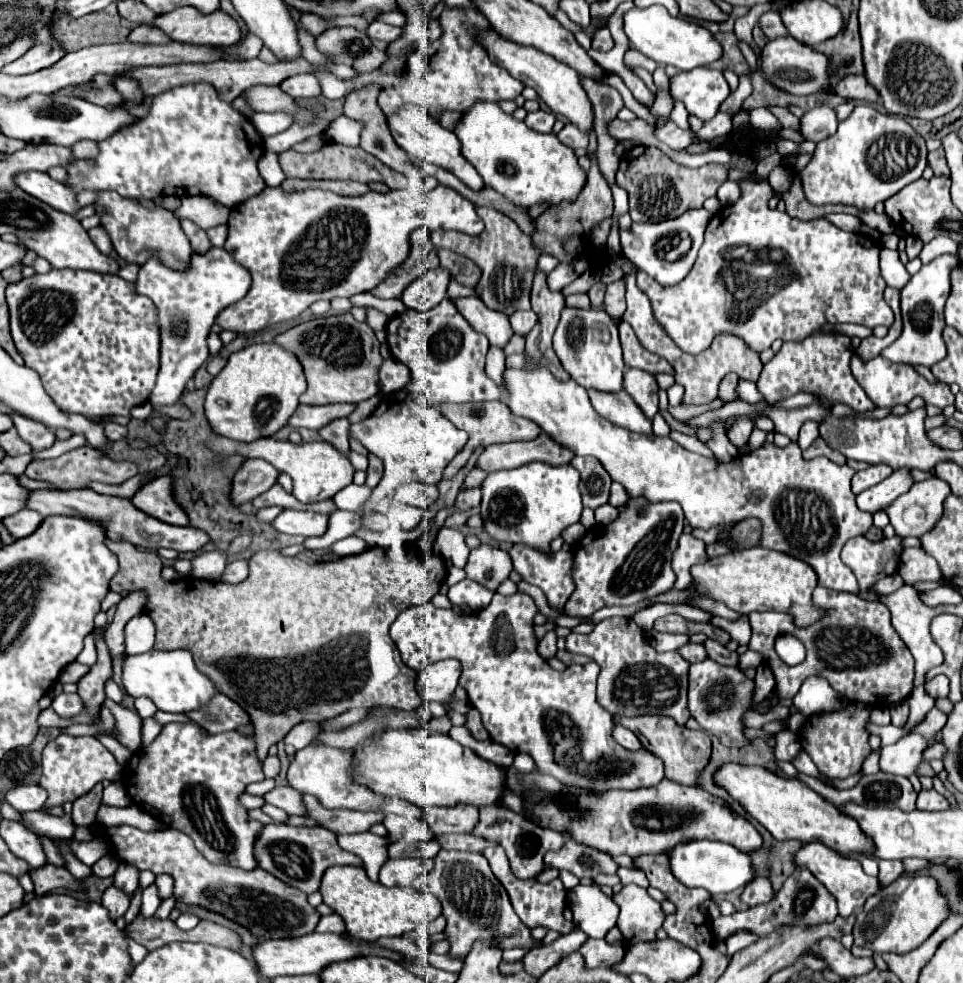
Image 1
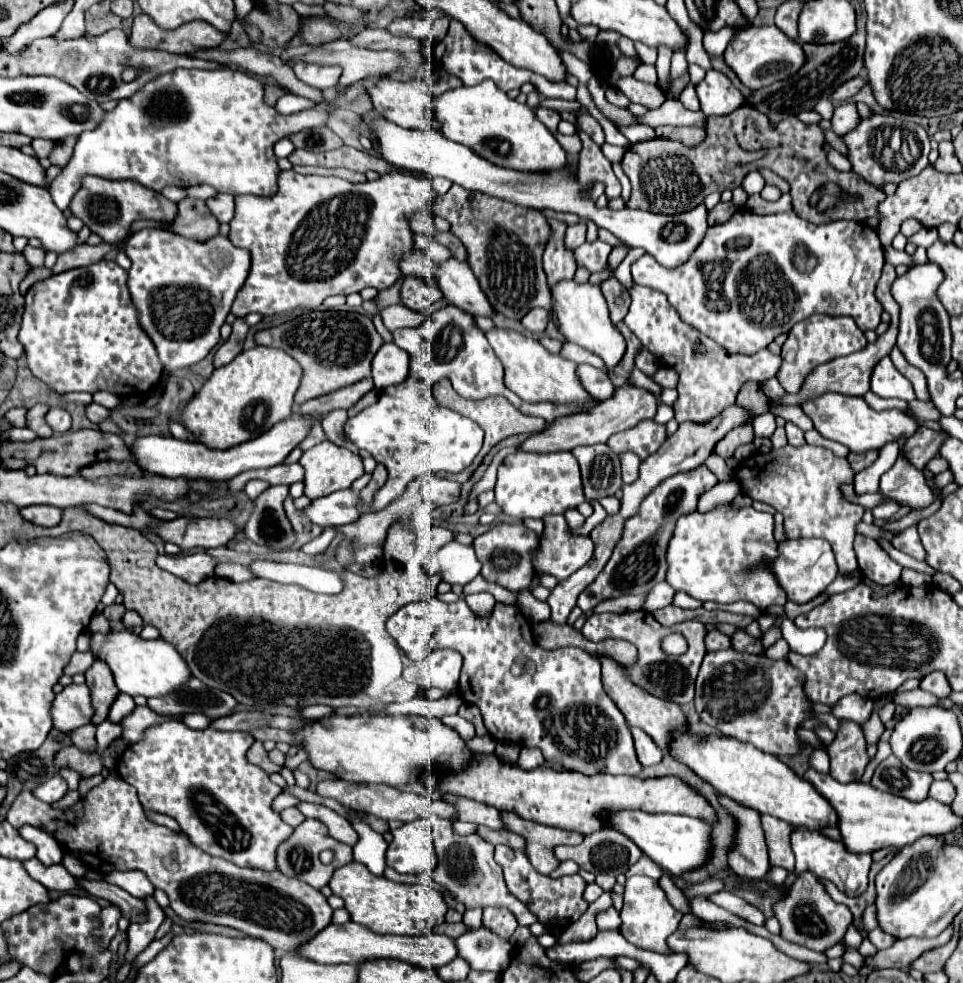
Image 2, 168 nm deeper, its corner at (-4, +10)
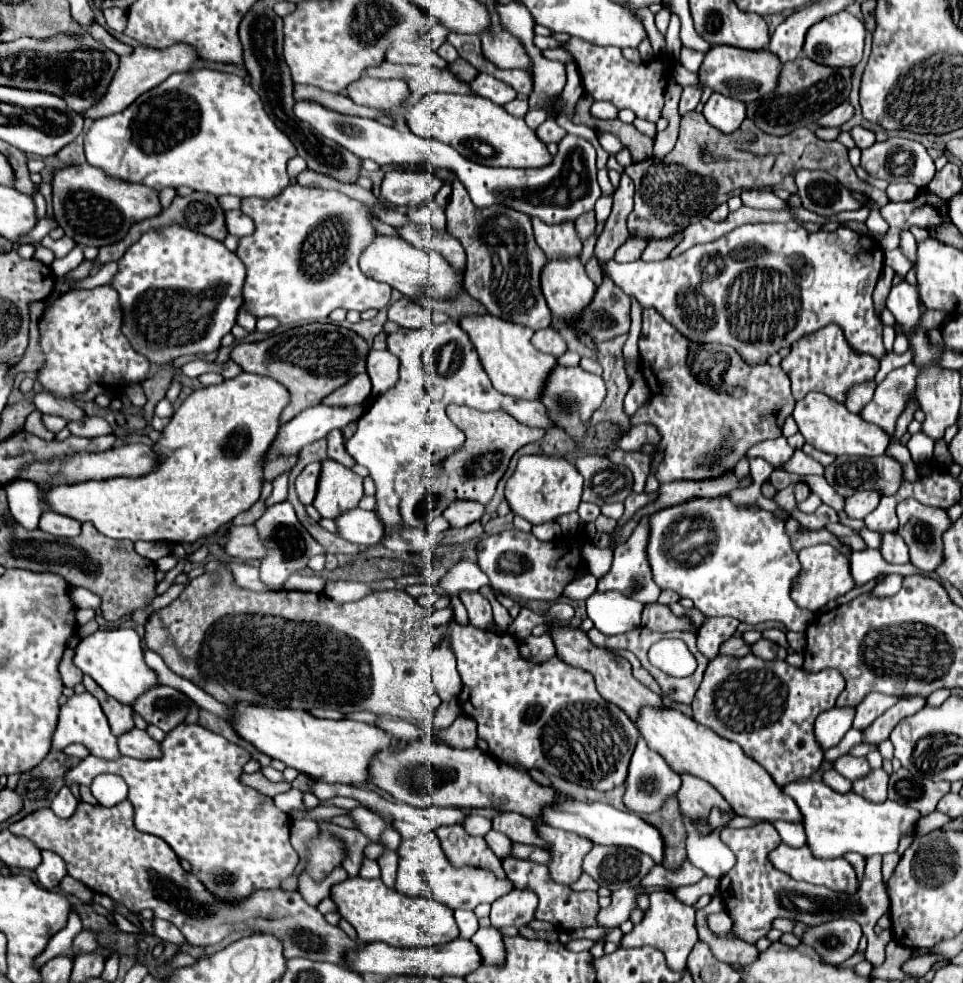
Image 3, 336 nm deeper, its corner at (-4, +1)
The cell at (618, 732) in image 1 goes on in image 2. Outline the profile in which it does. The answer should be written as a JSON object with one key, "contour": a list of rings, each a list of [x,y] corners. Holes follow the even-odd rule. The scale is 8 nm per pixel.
{"contour":[[[630,728],[630,730],[632,730],[632,736],[634,736],[638,760],[642,762],[642,766],[658,764],[662,760],[662,754],[664,752],[652,742],[652,738],[644,730],[640,730],[640,728]]]}

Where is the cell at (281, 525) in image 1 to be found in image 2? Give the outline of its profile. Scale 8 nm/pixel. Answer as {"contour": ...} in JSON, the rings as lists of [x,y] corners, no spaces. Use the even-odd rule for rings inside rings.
{"contour":[[[348,490],[334,492],[330,496],[322,496],[318,500],[312,500],[310,506],[302,510],[302,514],[316,526],[344,526],[360,518],[360,512],[356,510],[356,494]]]}

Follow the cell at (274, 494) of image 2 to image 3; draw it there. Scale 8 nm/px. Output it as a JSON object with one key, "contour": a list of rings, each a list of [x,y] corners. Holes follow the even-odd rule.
{"contour":[[[288,501],[268,507],[266,513],[256,523],[258,523],[260,537],[264,539],[264,543],[268,547],[268,555],[262,559],[262,565],[260,565],[260,579],[268,589],[274,589],[274,591],[284,589],[286,579],[296,569],[304,569],[310,557],[326,555],[324,547],[318,545],[318,541],[302,527],[302,523],[298,521],[298,517],[296,517],[296,513]]]}

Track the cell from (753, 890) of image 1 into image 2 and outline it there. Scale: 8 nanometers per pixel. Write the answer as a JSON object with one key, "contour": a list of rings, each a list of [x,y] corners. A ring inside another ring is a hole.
{"contour":[[[722,796],[722,804],[738,820],[736,846],[728,856],[732,870],[740,876],[748,876],[754,880],[764,878],[766,872],[770,870],[770,864],[768,864],[768,850],[760,824],[760,814],[752,808],[736,804],[726,796]]]}

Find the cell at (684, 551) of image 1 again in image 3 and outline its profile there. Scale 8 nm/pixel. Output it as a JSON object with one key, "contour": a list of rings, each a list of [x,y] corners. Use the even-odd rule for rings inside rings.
{"contour":[[[718,495],[712,499],[702,497],[686,501],[682,511],[680,505],[662,509],[650,515],[648,525],[648,557],[654,581],[660,585],[660,589],[672,589],[680,597],[692,599],[694,607],[698,607],[706,617],[736,617],[738,621],[750,625],[780,621],[790,631],[806,631],[806,627],[814,621],[814,613],[798,607],[790,597],[802,565],[798,561],[798,553],[790,545],[782,517],[758,507],[738,507],[728,499],[728,495]]]}

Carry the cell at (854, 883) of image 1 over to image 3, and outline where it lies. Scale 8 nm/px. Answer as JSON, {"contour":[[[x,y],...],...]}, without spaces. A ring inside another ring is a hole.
{"contour":[[[780,843],[768,855],[768,859],[778,871],[788,873],[796,881],[824,885],[832,891],[846,893],[856,893],[858,889],[856,871],[846,859],[816,859],[806,845],[794,849],[786,843]]]}

